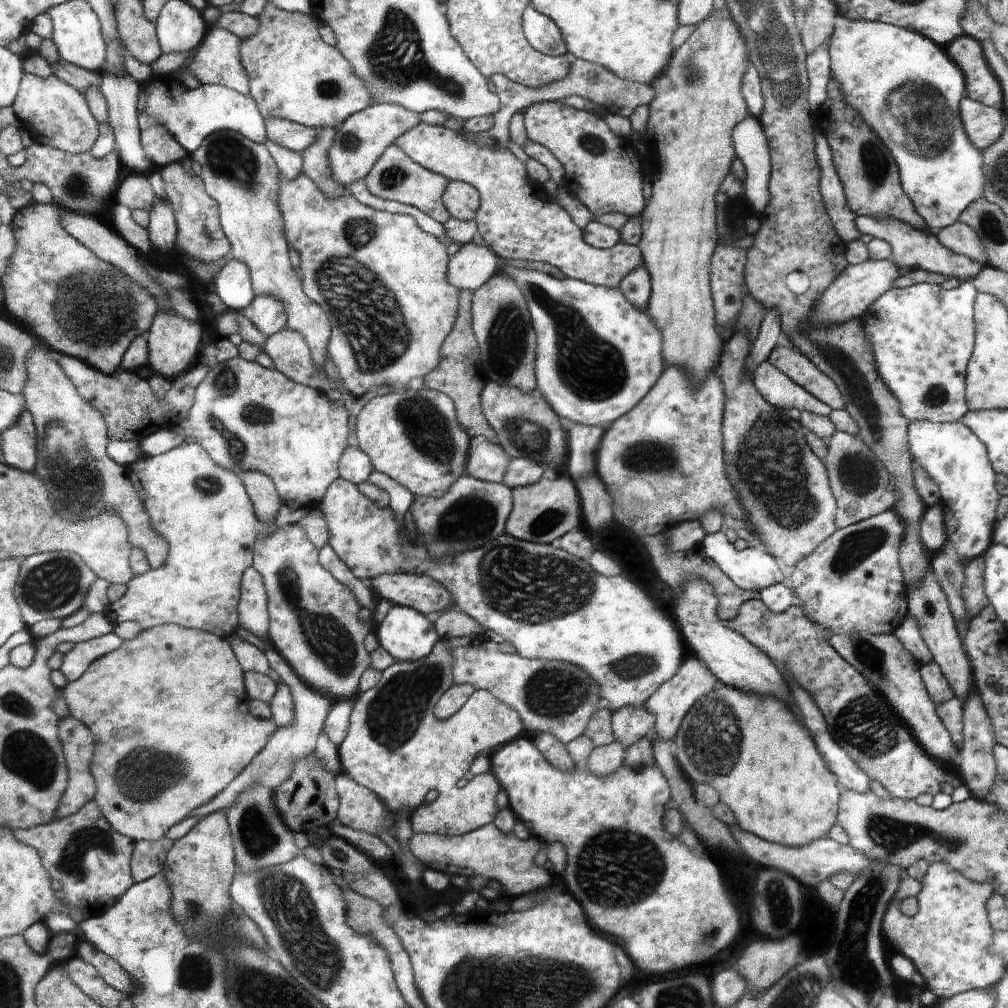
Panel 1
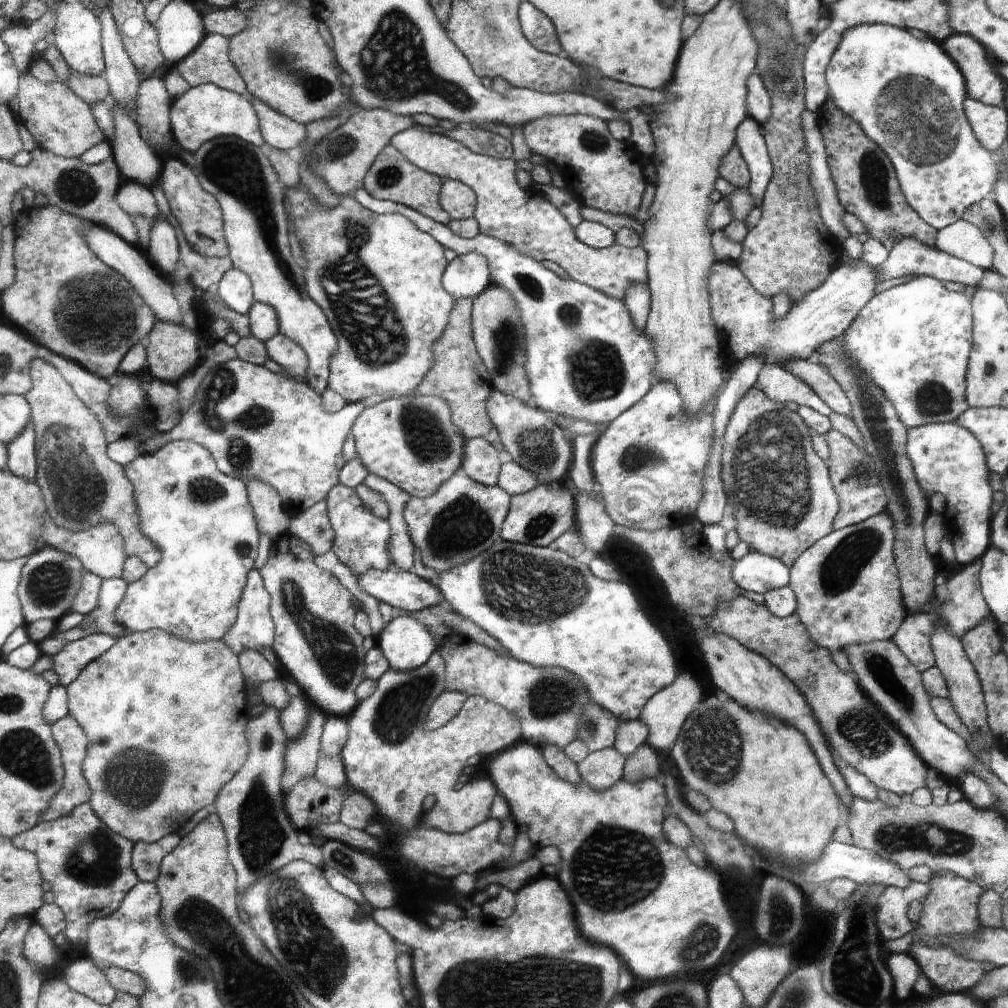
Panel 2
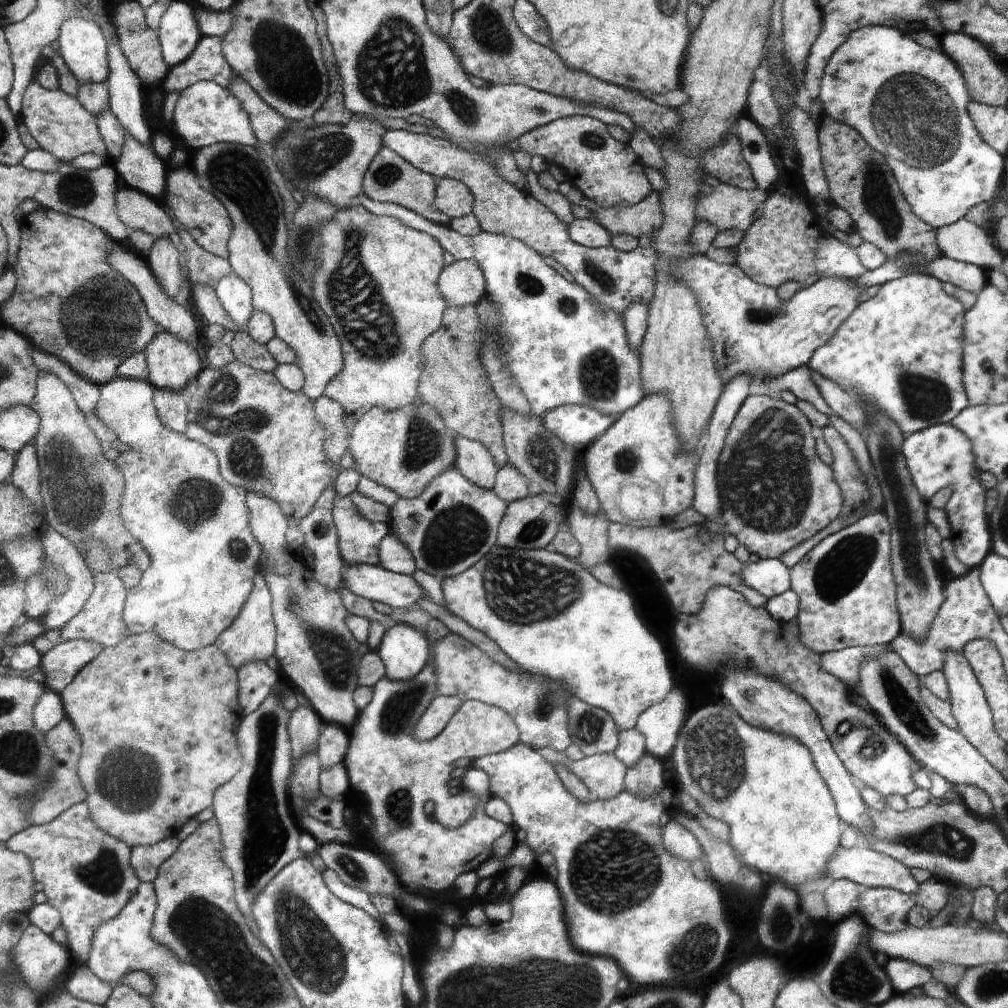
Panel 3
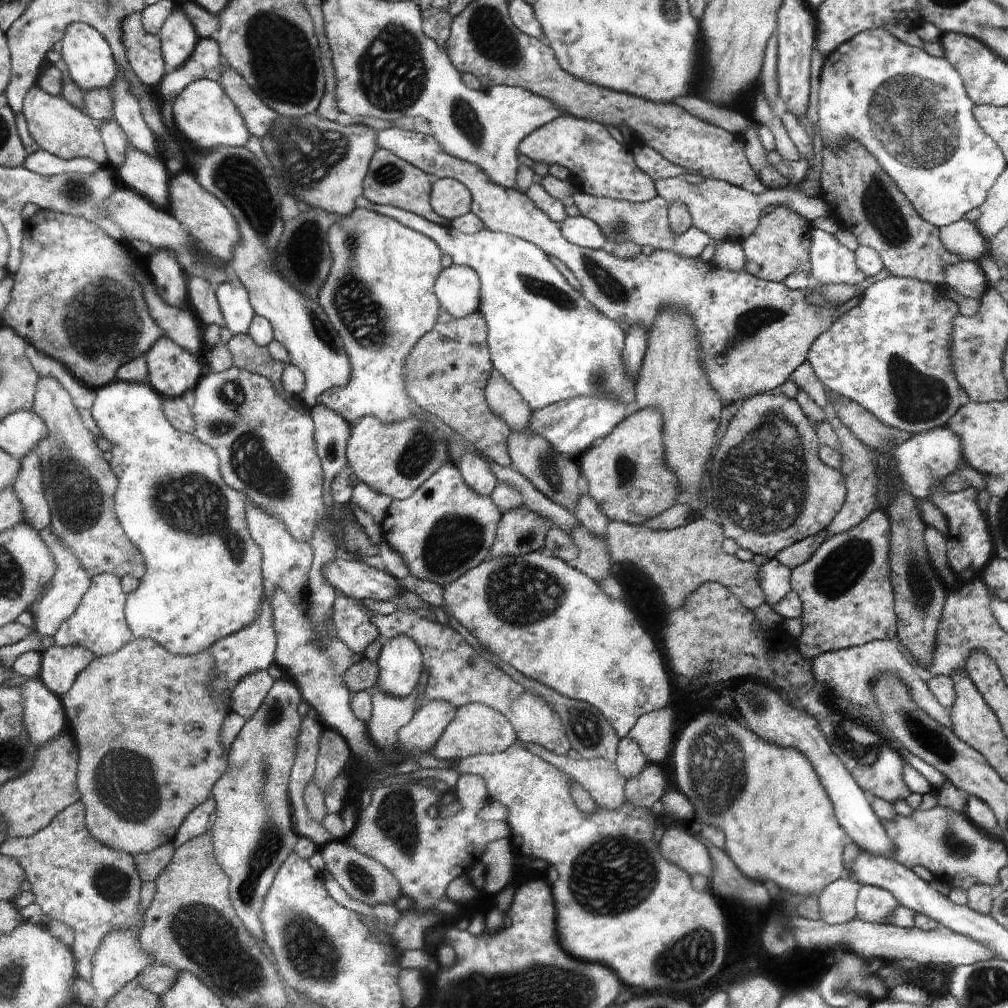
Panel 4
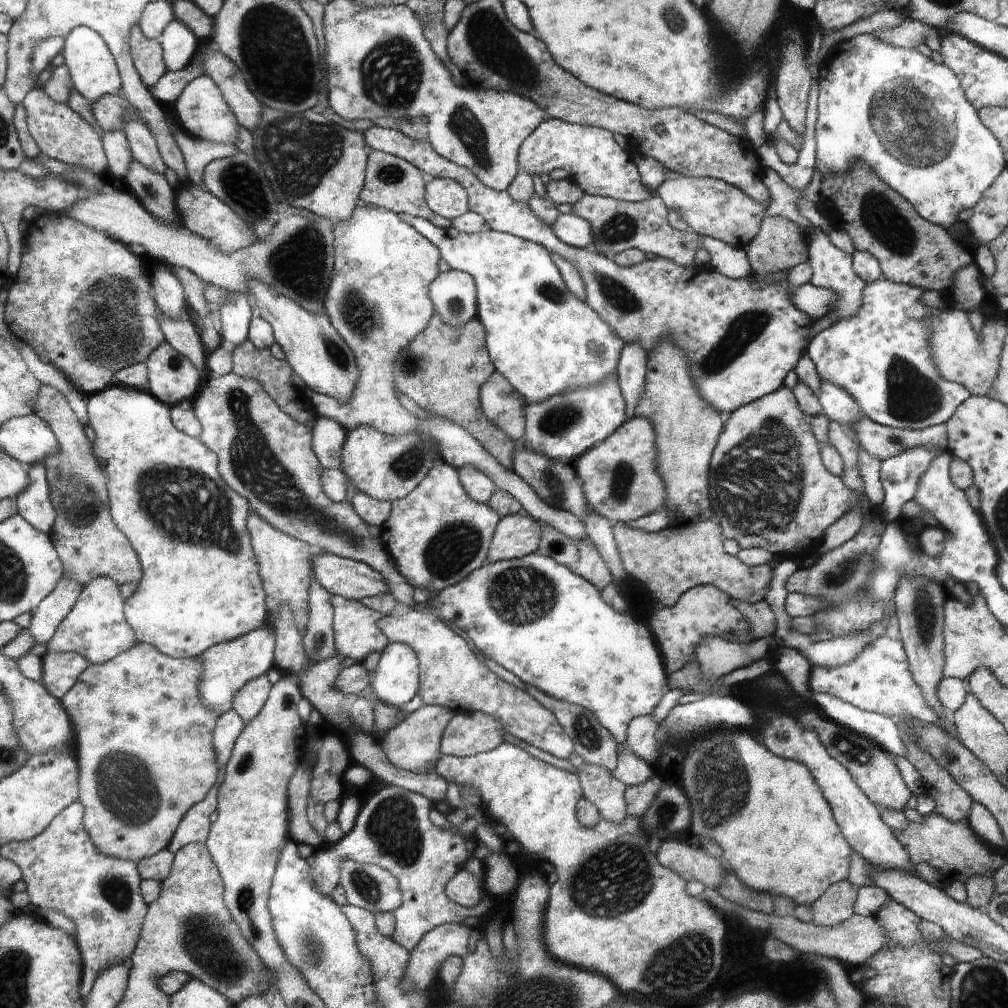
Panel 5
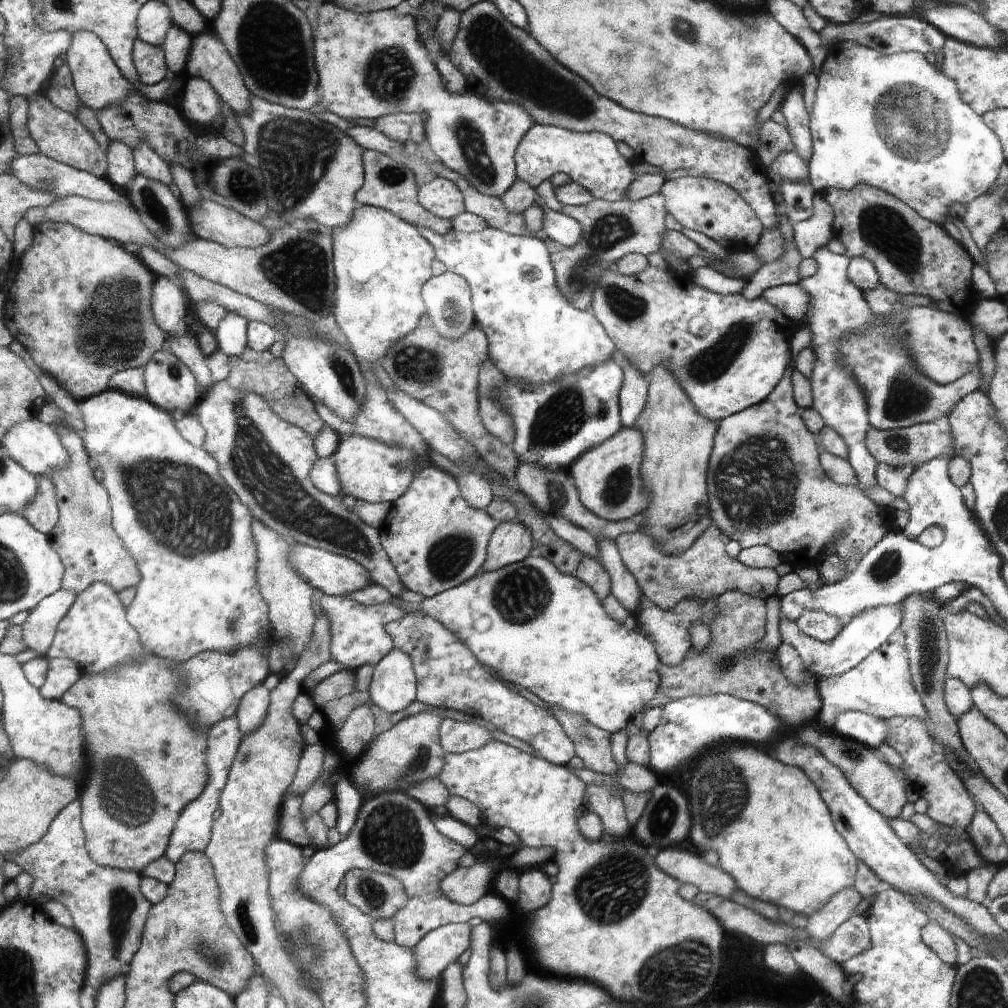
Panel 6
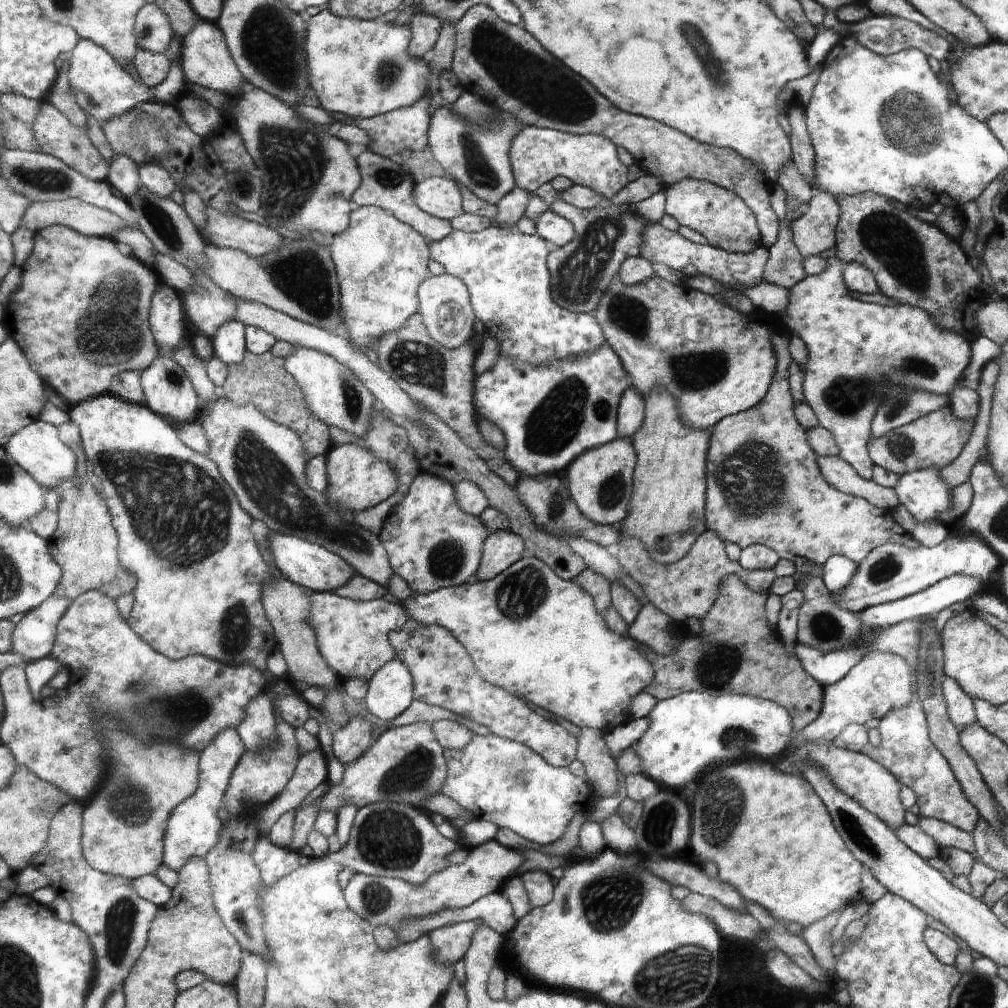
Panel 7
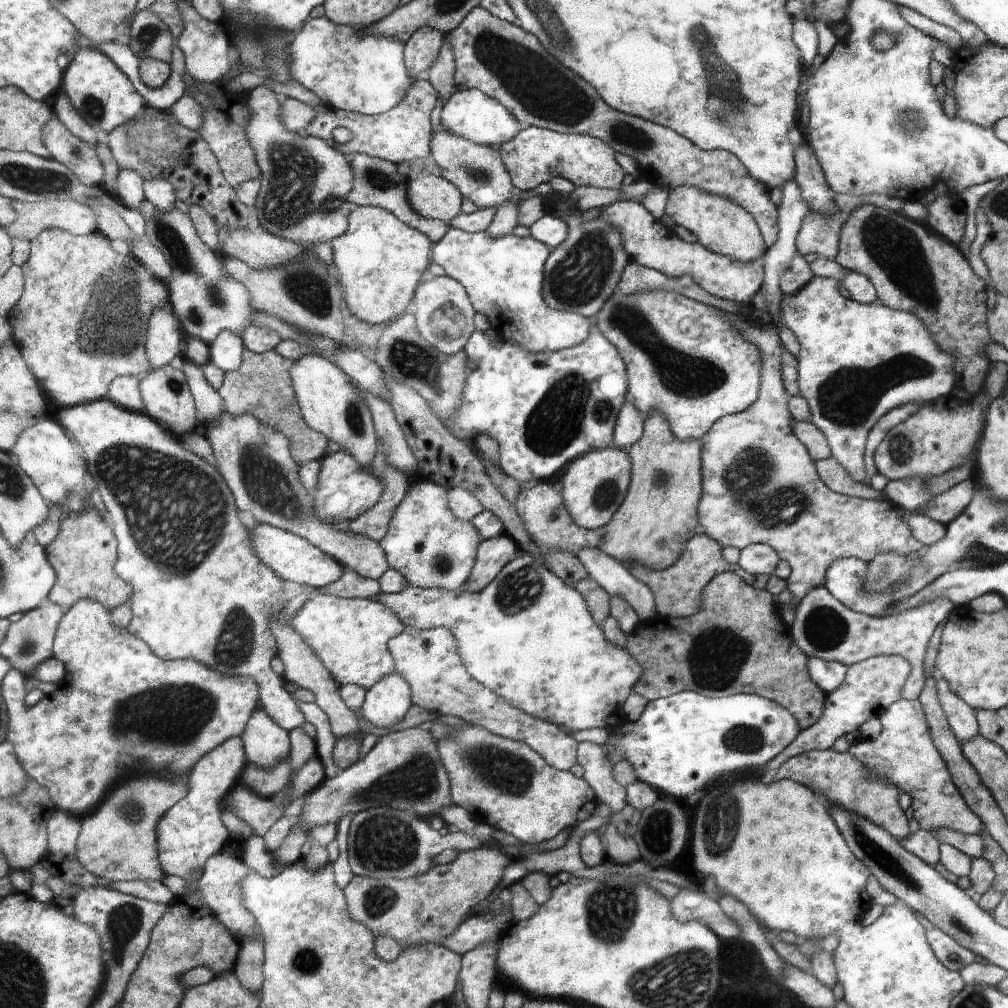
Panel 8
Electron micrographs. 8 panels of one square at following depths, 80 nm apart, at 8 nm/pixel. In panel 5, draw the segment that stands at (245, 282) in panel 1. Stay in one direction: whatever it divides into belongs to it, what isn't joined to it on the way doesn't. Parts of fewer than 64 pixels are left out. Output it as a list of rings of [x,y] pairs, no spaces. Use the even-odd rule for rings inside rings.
[[[230,292],[230,298],[226,298],[226,302],[220,307],[220,320],[222,321],[220,336],[223,345],[232,348],[245,342],[254,315],[247,294]]]

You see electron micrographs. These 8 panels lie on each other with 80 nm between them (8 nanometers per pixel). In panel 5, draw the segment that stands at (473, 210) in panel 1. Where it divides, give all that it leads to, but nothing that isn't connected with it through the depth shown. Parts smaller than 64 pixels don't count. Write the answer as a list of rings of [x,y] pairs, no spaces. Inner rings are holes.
[[[434,177],[427,186],[427,202],[435,213],[449,222],[470,211],[467,190],[451,179]]]

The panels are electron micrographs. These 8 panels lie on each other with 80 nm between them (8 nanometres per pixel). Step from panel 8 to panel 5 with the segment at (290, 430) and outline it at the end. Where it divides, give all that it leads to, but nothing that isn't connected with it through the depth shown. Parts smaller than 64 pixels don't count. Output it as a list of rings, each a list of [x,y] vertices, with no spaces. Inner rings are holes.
[[[248,339],[242,342],[242,344],[238,344],[238,346],[230,349],[233,354],[233,372],[236,376],[246,376],[252,378],[252,380],[258,380],[266,392],[270,394],[272,400],[276,402],[276,405],[284,413],[287,413],[292,420],[302,422],[302,424],[308,424],[312,427],[316,426],[318,410],[312,405],[308,391],[297,388],[290,382],[294,370],[288,365],[286,360],[279,360],[276,357],[272,357],[269,349],[258,349]]]

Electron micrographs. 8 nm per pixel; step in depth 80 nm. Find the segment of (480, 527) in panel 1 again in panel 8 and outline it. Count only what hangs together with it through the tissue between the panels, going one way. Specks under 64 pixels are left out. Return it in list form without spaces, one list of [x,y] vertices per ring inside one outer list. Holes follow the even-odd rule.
[[[435,482],[410,484],[387,534],[379,540],[390,567],[398,570],[412,588],[460,591],[476,564],[481,534],[470,521],[460,520],[451,511],[448,497],[449,489]]]

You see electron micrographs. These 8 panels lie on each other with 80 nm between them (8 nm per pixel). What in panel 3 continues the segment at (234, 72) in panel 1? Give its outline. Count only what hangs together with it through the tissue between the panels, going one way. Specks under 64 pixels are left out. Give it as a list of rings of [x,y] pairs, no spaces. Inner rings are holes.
[[[201,35],[196,48],[189,57],[186,57],[181,63],[170,67],[170,73],[166,76],[160,87],[165,93],[181,91],[186,87],[192,86],[200,81],[214,81],[216,84],[229,88],[232,78],[235,74],[228,61],[224,58],[221,39],[219,37],[207,37]]]

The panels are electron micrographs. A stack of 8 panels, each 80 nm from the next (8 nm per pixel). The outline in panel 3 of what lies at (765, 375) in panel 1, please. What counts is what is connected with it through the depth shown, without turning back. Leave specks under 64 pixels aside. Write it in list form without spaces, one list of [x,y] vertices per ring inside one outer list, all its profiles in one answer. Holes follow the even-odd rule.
[[[808,366],[795,368],[781,377],[768,377],[765,384],[770,390],[770,395],[772,395],[772,392],[778,394],[788,390],[796,396],[797,400],[808,401],[826,416],[830,417],[834,414],[834,410],[827,403],[819,391],[818,385],[814,382],[814,374],[810,372]]]

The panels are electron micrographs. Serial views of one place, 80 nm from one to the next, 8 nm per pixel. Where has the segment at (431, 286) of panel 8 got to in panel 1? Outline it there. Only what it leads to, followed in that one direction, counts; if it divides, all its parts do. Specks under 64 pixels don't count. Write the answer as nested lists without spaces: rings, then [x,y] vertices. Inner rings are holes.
[[[466,243],[452,255],[451,266],[448,267],[448,282],[460,291],[474,294],[498,270],[499,260],[492,248]]]

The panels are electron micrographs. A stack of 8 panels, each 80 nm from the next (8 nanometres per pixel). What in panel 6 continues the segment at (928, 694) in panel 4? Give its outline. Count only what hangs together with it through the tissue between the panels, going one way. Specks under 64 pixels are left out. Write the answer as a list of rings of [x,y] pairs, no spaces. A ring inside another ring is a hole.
[[[884,642],[871,655],[866,656],[860,664],[844,674],[819,678],[817,682],[822,708],[814,721],[826,731],[834,731],[834,724],[840,712],[856,710],[876,718],[893,718],[896,716],[916,716],[927,719],[928,712],[923,707],[919,692],[912,684],[910,662],[907,651],[902,644]]]

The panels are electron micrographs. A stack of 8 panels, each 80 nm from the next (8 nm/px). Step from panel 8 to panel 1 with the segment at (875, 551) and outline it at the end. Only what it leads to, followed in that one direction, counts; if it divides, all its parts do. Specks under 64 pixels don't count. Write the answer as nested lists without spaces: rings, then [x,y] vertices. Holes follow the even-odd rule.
[[[736,331],[728,341],[725,342],[722,352],[722,360],[719,368],[721,369],[720,375],[722,376],[723,388],[726,390],[726,411],[723,416],[723,447],[727,457],[727,471],[731,474],[731,480],[734,481],[735,487],[739,490],[739,495],[743,498],[745,511],[748,511],[752,530],[759,536],[762,543],[765,544],[767,551],[774,557],[778,568],[783,572],[789,573],[803,558],[811,555],[812,551],[820,546],[829,536],[836,532],[835,516],[838,514],[838,500],[831,488],[830,476],[826,469],[826,465],[821,461],[810,448],[806,440],[802,425],[792,418],[788,418],[784,414],[784,409],[778,408],[765,400],[755,387],[754,381],[751,379],[751,374],[747,371],[747,360],[750,354],[753,338],[750,331]]]

